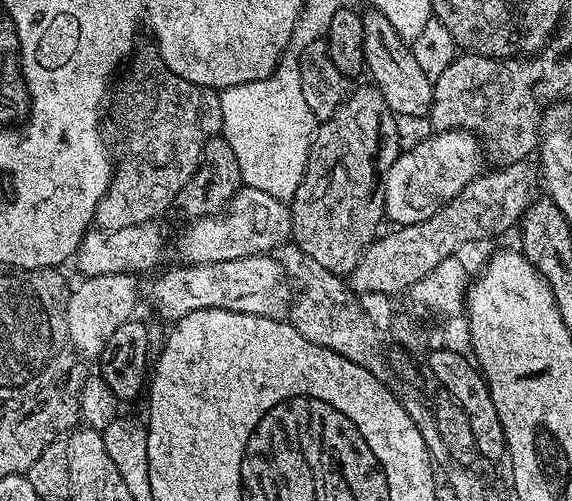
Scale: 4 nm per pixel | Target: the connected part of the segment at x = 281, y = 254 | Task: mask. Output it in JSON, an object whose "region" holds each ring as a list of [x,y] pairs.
{"region":[[[287,241],[275,247],[272,254],[279,265],[285,269],[291,282],[299,288],[303,287],[302,291],[299,290],[292,307],[292,322],[299,333],[313,344],[334,351],[348,361],[360,365],[380,380],[390,381],[390,378],[395,378],[396,372],[390,366],[384,351],[382,355],[383,332],[372,325],[361,308],[359,296],[350,290],[347,280],[317,264],[293,241]]]}

